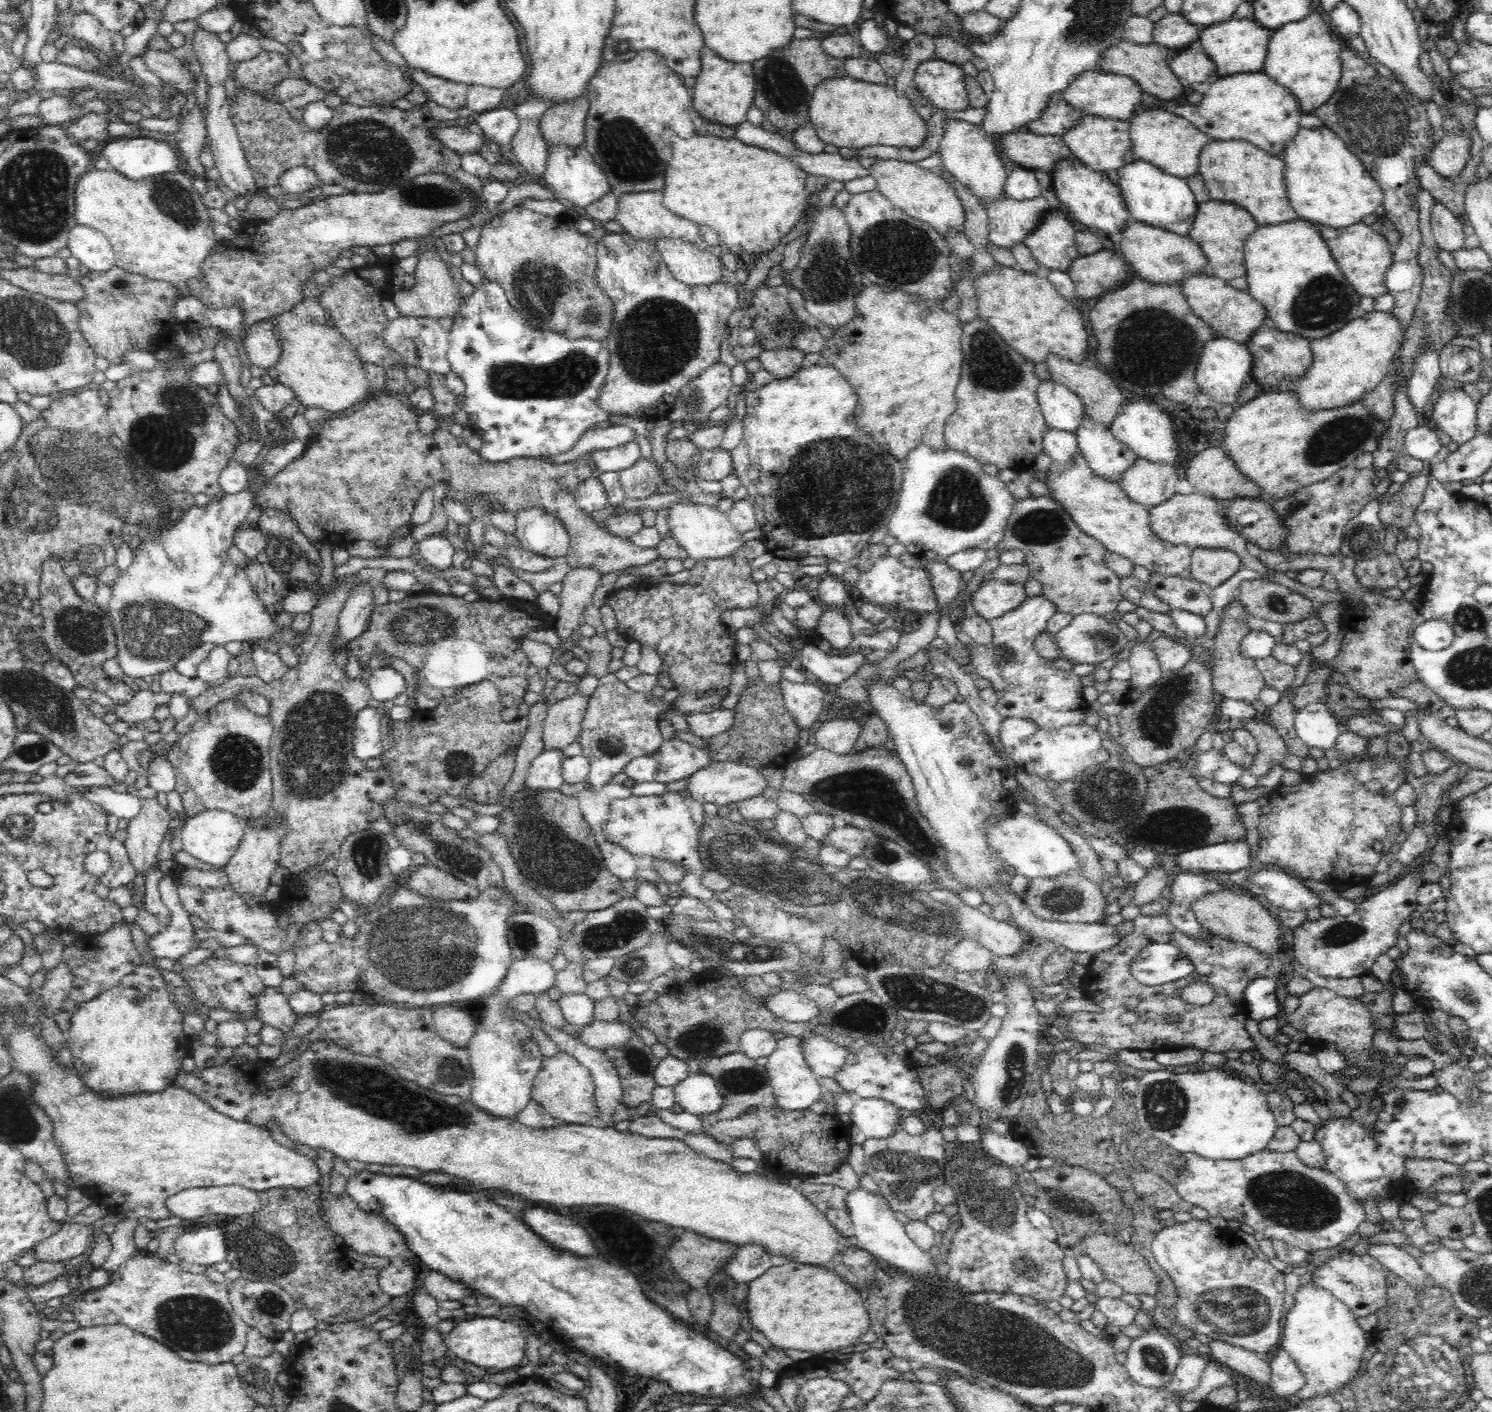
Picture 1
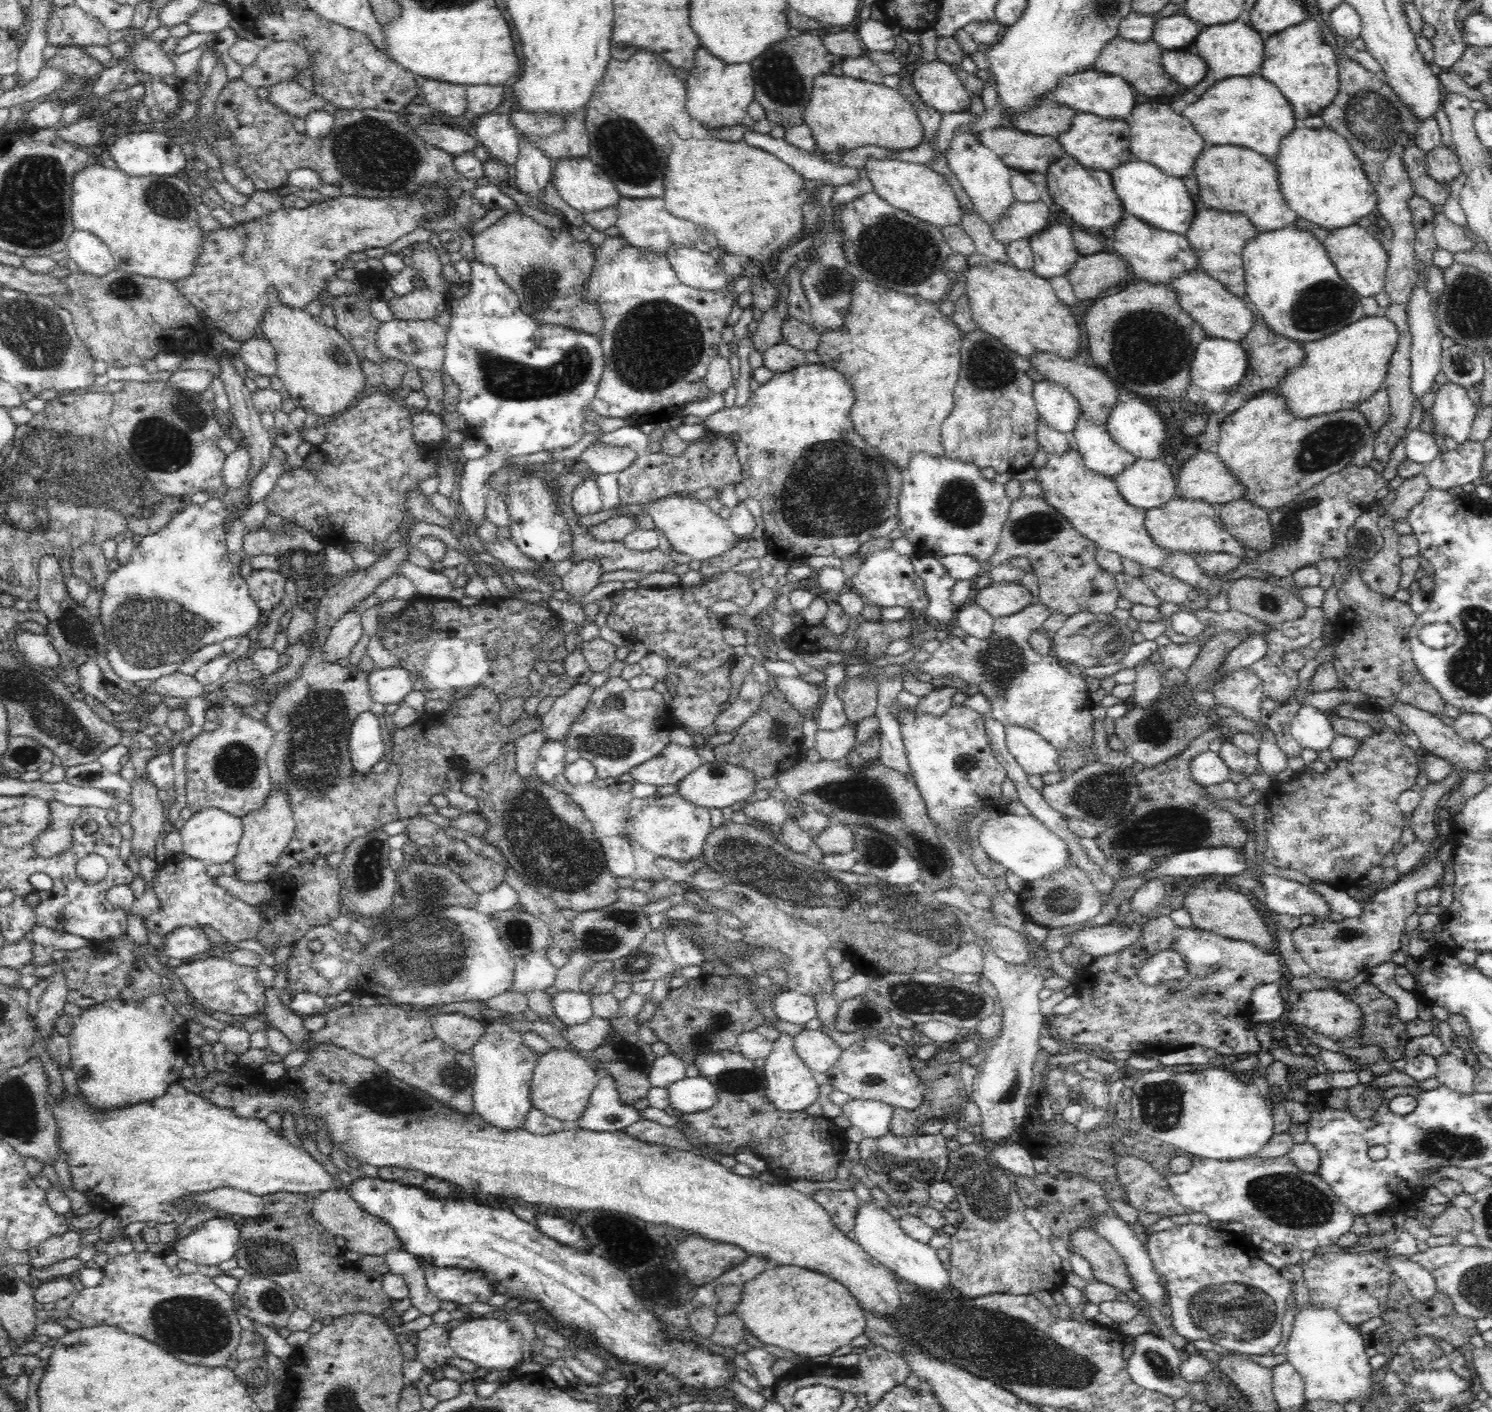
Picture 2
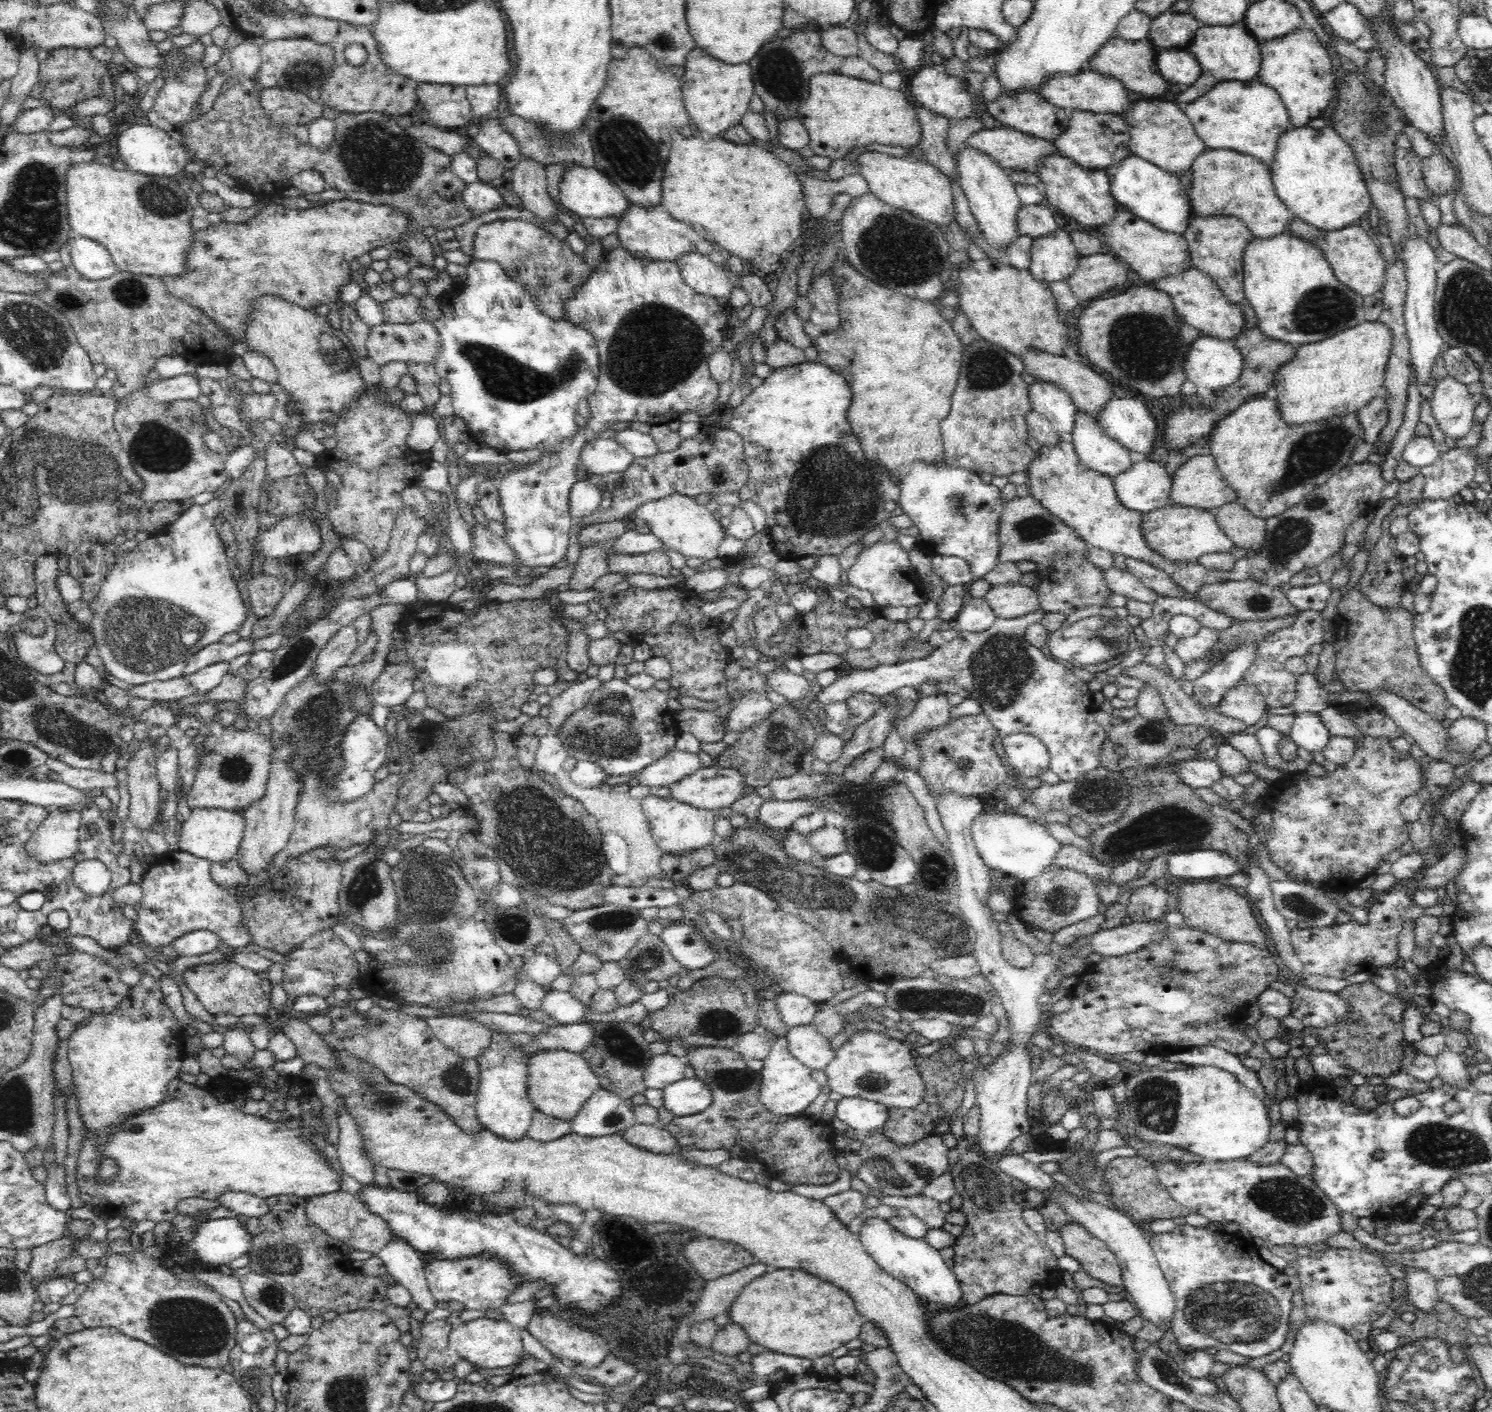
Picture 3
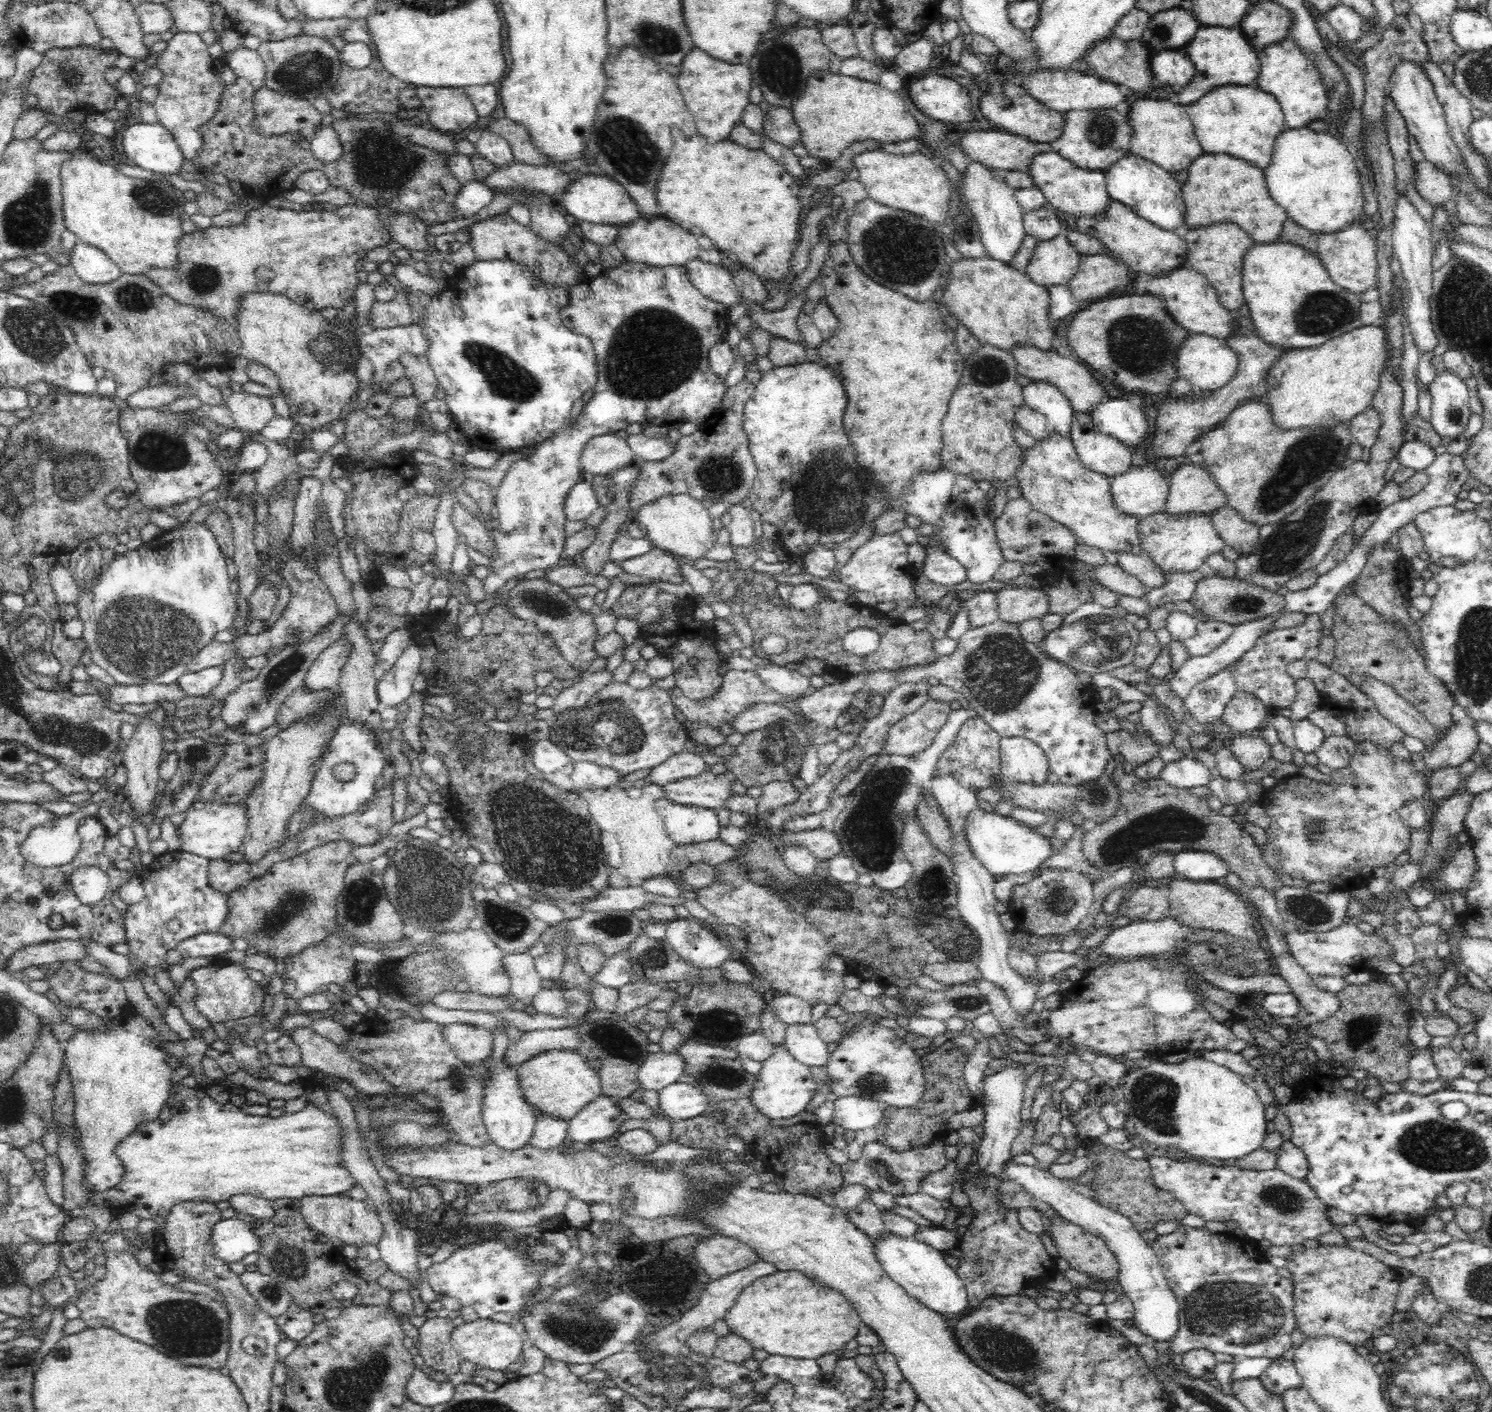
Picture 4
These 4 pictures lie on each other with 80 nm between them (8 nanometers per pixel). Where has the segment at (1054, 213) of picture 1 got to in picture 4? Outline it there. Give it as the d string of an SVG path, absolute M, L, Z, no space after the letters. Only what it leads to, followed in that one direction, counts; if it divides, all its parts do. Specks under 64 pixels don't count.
M1063 232L1056 238L1038 241L1026 274L1048 289L1054 285L1068 285L1080 271L1081 258Z

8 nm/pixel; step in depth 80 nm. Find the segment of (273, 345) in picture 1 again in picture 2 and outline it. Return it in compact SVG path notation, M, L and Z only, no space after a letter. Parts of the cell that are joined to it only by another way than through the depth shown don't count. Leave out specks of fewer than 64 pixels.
M253 336L242 343L241 357L246 368L260 376L270 377L277 372L276 350L264 338Z

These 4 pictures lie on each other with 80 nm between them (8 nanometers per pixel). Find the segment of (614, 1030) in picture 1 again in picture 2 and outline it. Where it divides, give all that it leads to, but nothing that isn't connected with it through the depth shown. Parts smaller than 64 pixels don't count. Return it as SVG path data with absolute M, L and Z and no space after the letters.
M592 1018L586 1024L578 1024L568 1027L562 1031L562 1035L566 1037L566 1041L570 1043L572 1050L592 1051L600 1048L604 1044L604 1040L608 1038L608 1034L612 1034L612 1023L609 1019Z

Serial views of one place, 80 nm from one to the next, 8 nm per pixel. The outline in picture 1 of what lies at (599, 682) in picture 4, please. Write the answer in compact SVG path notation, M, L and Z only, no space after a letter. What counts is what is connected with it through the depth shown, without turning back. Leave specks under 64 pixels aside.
M577 691L575 696L557 701L556 704L549 706L547 716L543 724L543 751L556 750L563 752L568 746L573 745L581 730L581 723L585 718L585 711L587 710L588 702L589 699L582 697L582 695L580 695L580 691Z

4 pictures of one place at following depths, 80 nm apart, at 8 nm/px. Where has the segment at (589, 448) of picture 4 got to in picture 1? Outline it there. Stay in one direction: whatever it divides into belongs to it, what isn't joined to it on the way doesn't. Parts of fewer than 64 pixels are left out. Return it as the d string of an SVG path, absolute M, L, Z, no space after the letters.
M632 441L608 450L590 450L588 458L602 473L620 473L622 470L627 470L640 458L640 450L640 445L636 441Z

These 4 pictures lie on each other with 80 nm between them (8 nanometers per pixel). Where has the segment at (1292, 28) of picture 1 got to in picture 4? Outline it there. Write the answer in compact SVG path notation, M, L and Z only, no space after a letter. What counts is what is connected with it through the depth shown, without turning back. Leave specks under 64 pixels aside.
M1286 37L1283 41L1266 45L1259 52L1259 59L1260 74L1254 84L1276 97L1280 108L1284 111L1286 128L1308 127L1313 120L1323 120L1326 117L1328 93L1325 92L1324 81L1312 59L1296 45L1296 41Z

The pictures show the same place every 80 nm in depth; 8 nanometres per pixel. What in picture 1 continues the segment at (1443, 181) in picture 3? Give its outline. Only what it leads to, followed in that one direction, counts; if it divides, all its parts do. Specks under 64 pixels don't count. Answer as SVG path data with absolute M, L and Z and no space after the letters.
M1445 134L1431 148L1427 162L1436 174L1452 178L1464 170L1470 158L1470 148L1472 145L1469 134Z

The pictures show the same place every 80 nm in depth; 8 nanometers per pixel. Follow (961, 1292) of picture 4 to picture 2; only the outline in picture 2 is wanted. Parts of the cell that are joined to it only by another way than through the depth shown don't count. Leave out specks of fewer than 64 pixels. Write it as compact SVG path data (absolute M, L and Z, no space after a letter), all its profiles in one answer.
M860 1201L858 1205L858 1216L854 1226L854 1232L858 1237L857 1243L881 1265L892 1270L898 1277L915 1284L918 1291L934 1290L939 1293L949 1289L949 1292L956 1292L955 1288L952 1288L949 1271L942 1267L943 1262L936 1255L936 1249L929 1244L909 1238L900 1229L893 1215L890 1216L886 1206L878 1207L875 1203L873 1201L872 1204L867 1204Z

